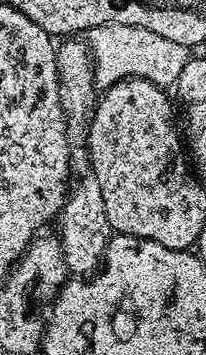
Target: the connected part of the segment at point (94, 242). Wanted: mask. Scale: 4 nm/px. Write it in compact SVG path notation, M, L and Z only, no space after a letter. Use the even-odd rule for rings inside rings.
M83 147L71 149L71 167L80 172L80 181L75 181L74 187L69 191L68 199L64 202L64 209L58 217L58 235L60 245L66 258L69 273L76 278L84 278L95 273L104 263L104 252L108 248L108 241L114 233L110 222L106 218L106 206L102 203L102 190L98 190L96 175L89 170L90 161L88 153Z

